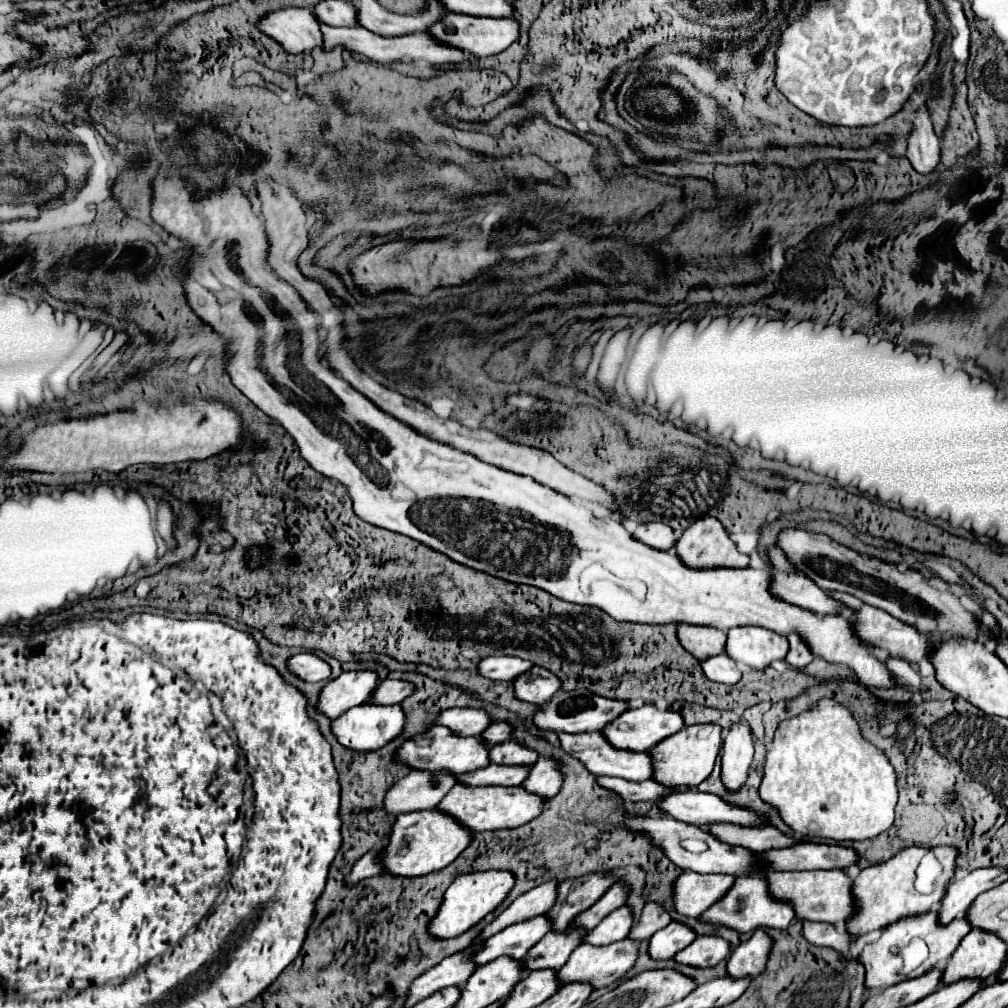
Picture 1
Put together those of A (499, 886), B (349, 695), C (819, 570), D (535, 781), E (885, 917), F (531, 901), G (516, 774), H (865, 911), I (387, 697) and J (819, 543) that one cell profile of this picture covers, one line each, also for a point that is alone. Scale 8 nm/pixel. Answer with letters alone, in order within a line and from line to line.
A
B
C J
D
E H
F
G
I

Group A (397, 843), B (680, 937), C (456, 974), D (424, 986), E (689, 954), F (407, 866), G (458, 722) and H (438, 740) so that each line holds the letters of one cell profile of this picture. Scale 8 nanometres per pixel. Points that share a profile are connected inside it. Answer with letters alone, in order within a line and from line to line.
A F
B
C D
E
G
H

